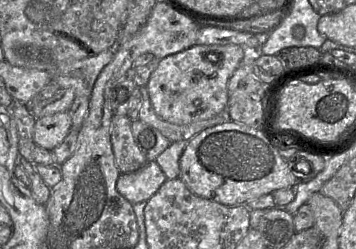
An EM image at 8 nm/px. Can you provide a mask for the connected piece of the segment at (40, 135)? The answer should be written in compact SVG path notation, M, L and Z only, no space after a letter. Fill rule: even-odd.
M59 112L35 120L34 144L53 151L71 131L72 121L69 112Z

